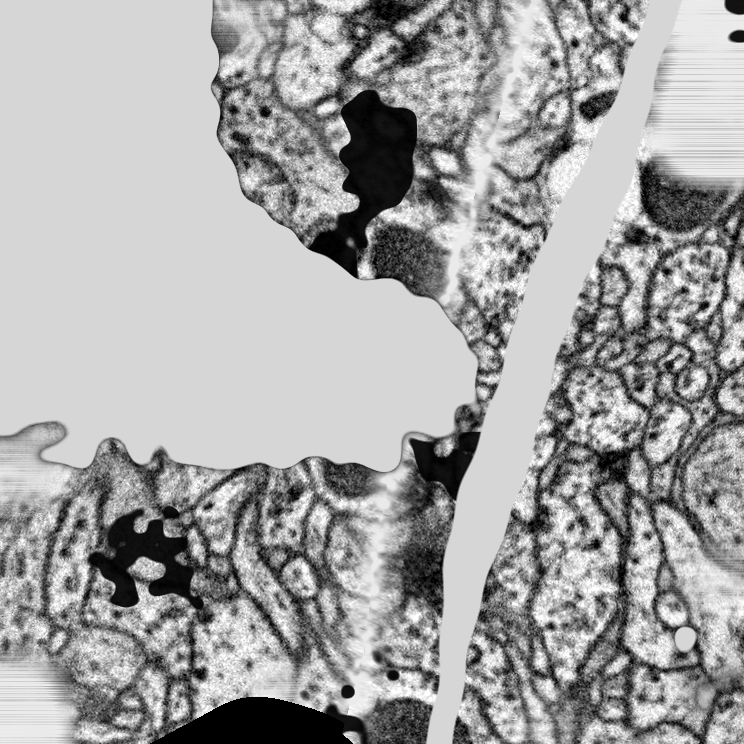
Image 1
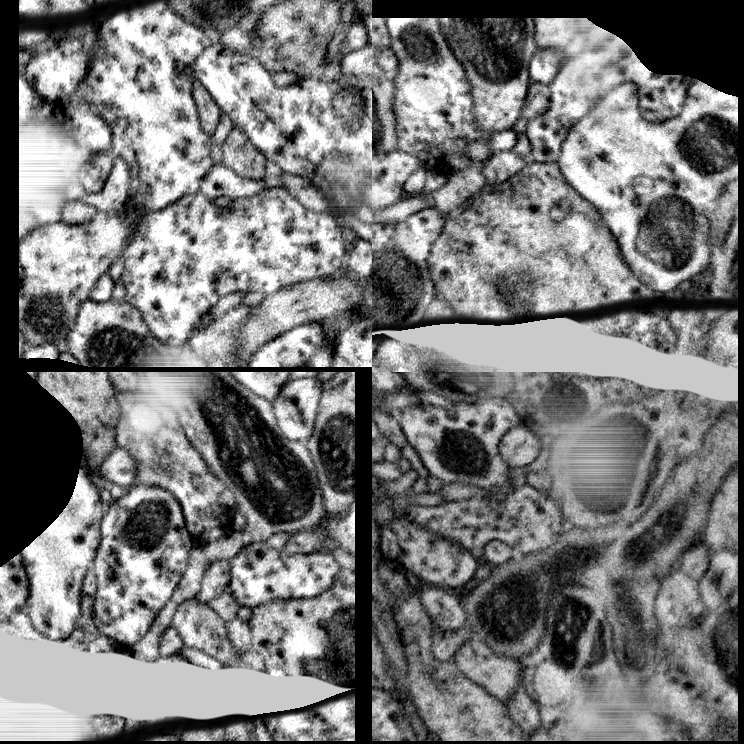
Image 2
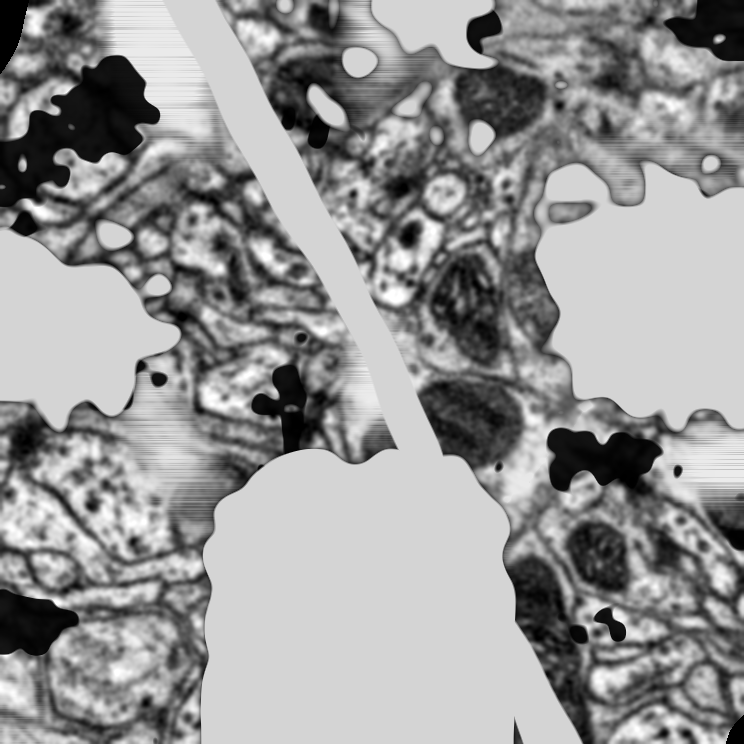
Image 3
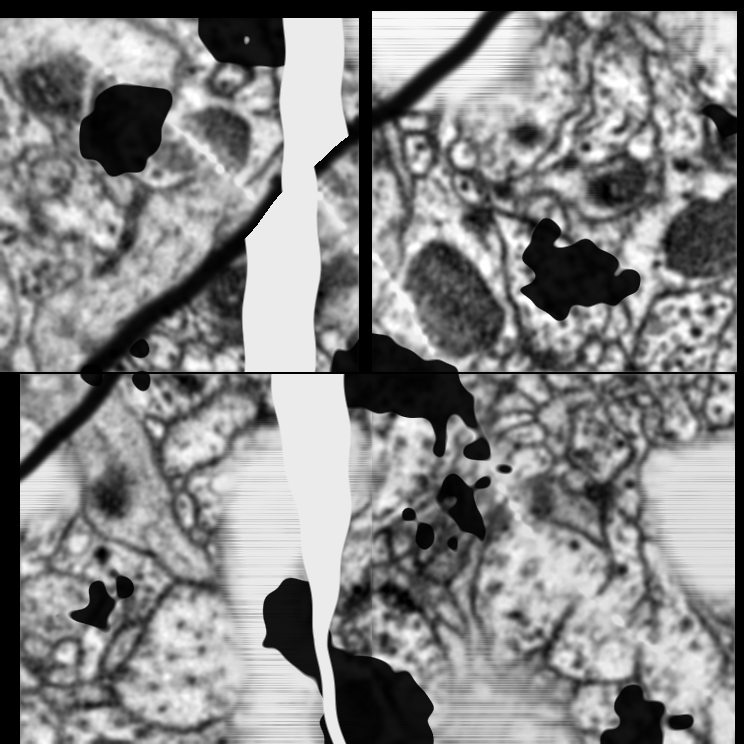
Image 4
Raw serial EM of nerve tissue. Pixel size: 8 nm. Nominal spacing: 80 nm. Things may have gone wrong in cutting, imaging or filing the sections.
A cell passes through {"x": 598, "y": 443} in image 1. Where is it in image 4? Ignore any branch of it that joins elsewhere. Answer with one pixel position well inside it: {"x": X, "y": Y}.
{"x": 598, "y": 448}

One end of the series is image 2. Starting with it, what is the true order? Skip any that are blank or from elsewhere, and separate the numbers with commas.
2, 3, 4, 1

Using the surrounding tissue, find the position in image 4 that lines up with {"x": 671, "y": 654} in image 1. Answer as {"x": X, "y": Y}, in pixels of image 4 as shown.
{"x": 613, "y": 668}

